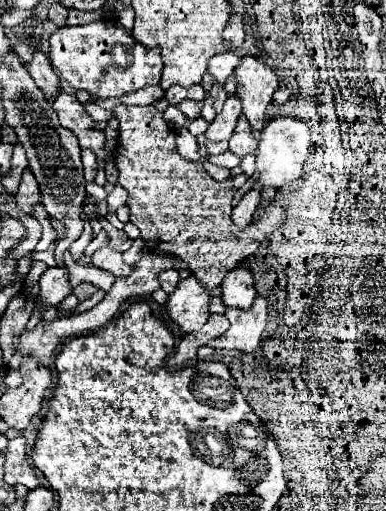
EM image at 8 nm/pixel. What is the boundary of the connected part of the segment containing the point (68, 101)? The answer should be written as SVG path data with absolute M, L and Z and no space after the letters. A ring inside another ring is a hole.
M61 93L55 101L53 101L53 109L57 109L59 121L61 125L65 125L65 129L73 131L75 137L79 139L79 145L85 149L93 149L97 157L101 157L103 161L109 161L109 153L103 147L105 135L97 133L97 123L89 117L89 113L85 111L85 107L77 101L75 95L69 93Z

